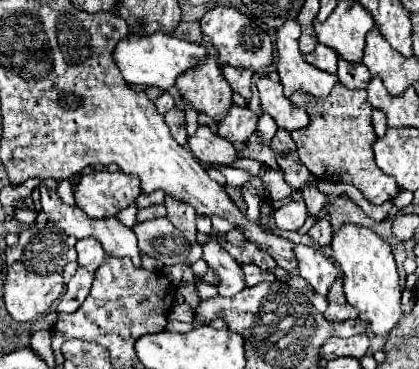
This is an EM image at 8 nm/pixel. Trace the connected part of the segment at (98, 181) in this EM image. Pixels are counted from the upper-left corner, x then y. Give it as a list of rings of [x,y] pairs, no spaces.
[[[92,171],[82,175],[74,187],[76,205],[92,219],[116,215],[124,207],[132,205],[138,195],[138,177],[122,171]]]

